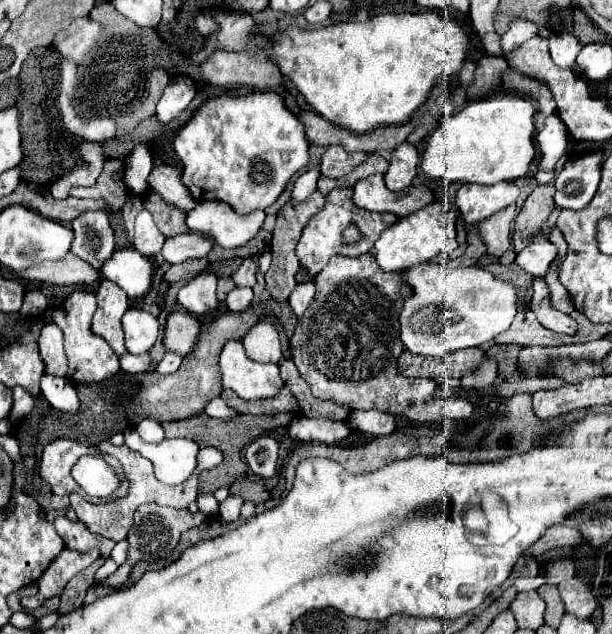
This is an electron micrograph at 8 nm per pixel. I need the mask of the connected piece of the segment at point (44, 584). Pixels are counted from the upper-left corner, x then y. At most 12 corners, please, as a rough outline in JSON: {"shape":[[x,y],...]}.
{"shape":[[98,549],[62,553],[40,575],[36,599],[60,595],[66,583],[100,557]]}

